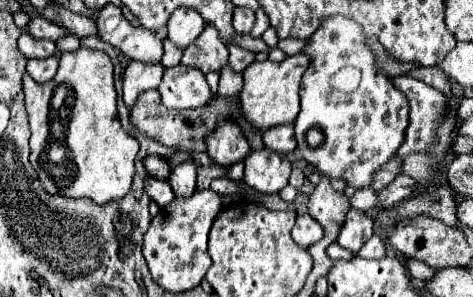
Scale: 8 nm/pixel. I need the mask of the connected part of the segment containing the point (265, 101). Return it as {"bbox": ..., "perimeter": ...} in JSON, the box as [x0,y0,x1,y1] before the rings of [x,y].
{"bbox":[240,53,308,129],"perimeter":[[[296,53],[286,57],[284,61],[254,61],[250,67],[244,69],[244,89],[240,93],[240,105],[244,109],[244,117],[256,129],[268,129],[284,123],[294,123],[300,111],[298,87],[304,71],[308,69],[308,55]]]}

